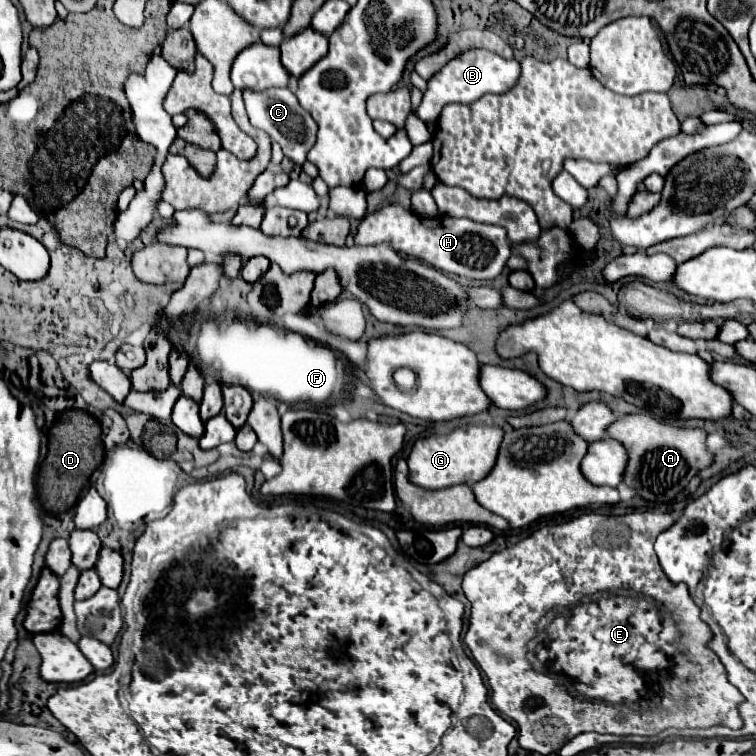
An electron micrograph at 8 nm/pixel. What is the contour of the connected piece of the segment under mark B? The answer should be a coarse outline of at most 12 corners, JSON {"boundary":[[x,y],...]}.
{"boundary":[[471,49],[429,79],[417,109],[435,121],[449,103],[507,93],[517,59]]}

